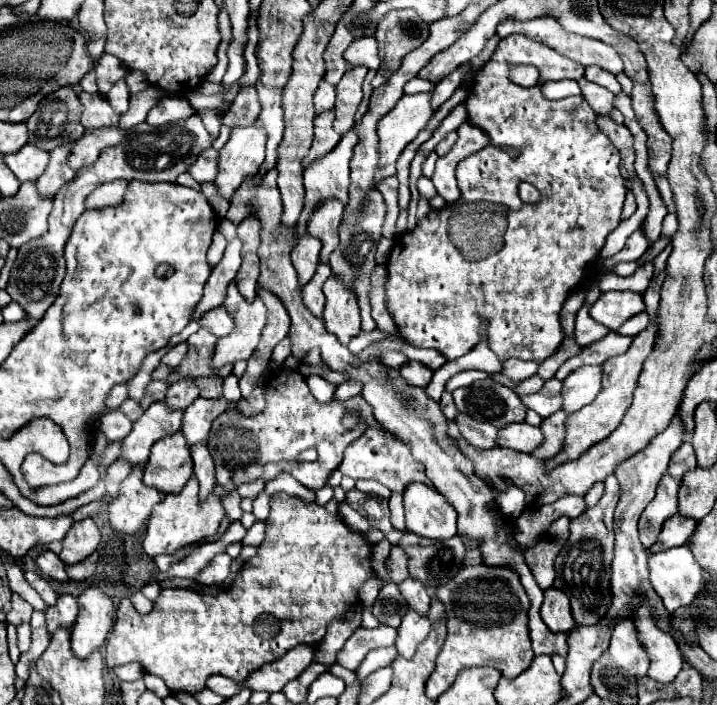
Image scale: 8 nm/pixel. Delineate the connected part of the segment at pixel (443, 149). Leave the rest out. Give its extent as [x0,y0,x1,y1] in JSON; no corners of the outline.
[435,131,457,155]

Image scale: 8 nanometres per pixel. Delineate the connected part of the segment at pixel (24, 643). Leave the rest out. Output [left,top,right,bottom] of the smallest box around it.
[17,623,31,653]

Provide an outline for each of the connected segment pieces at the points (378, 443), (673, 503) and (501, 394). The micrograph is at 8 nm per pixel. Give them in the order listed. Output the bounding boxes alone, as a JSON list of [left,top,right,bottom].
[[339,427,433,493],[639,473,679,551],[453,381,527,427]]

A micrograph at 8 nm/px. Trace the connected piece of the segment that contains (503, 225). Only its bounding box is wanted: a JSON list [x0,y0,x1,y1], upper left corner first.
[385,35,627,363]

